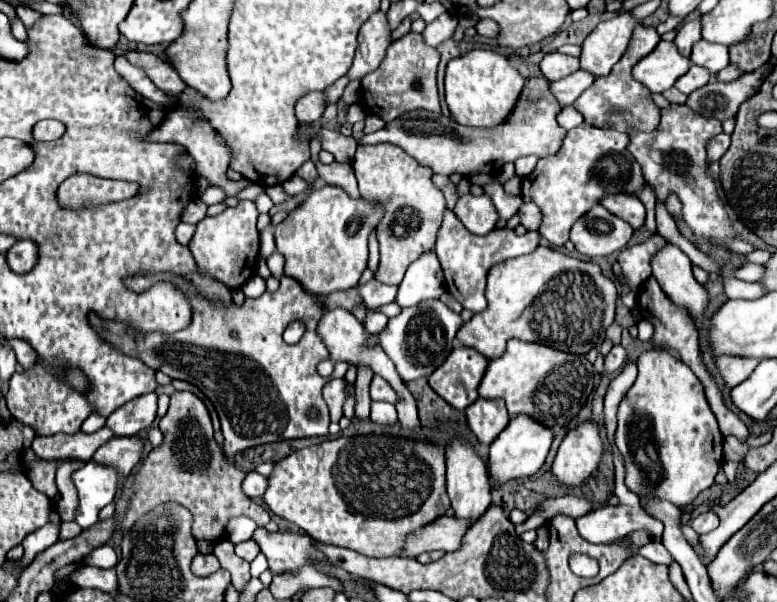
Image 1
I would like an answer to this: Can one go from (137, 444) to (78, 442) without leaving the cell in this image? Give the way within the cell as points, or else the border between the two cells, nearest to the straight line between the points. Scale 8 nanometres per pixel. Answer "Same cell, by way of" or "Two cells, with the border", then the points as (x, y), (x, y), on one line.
Two cells, with the border (93, 458), (93, 455), (105, 443), (107, 443), (107, 441), (110, 441), (114, 436)

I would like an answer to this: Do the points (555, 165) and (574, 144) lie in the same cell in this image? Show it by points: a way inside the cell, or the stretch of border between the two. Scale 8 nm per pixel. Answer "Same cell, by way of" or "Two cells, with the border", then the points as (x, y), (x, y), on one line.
Same cell, by way of (575, 165)

